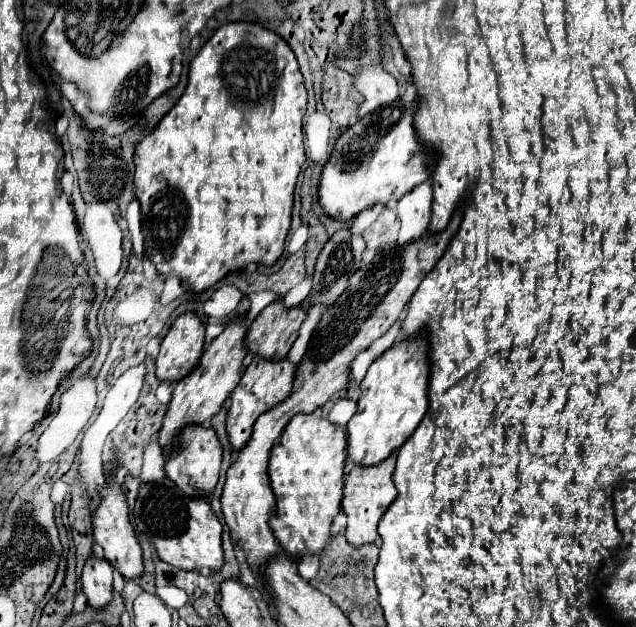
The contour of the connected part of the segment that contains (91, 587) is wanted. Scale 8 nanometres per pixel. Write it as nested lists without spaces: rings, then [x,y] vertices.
[[[91,557],[85,563],[81,583],[83,583],[83,593],[87,597],[89,607],[105,609],[111,603],[111,599],[113,599],[113,567],[109,565],[109,561]]]

